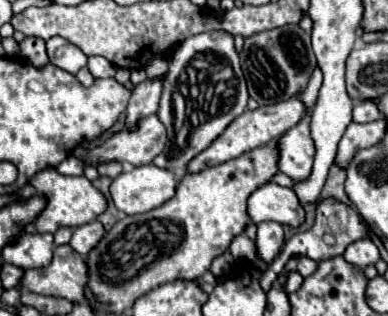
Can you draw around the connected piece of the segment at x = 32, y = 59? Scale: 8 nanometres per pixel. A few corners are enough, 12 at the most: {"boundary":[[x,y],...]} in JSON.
{"boundary":[[37,37],[21,41],[21,57],[33,67],[45,67],[49,57],[45,41]]}

